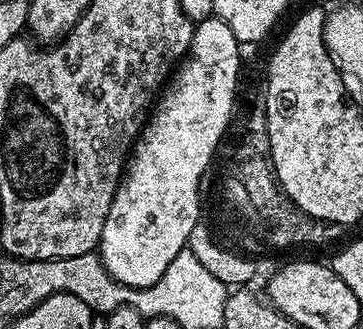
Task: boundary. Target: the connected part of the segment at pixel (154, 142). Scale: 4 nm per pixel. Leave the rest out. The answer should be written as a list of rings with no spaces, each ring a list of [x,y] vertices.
[[[211,16],[194,24],[189,51],[176,66],[167,88],[158,96],[141,134],[134,141],[115,199],[111,199],[111,211],[107,211],[107,223],[103,223],[99,256],[107,272],[119,283],[132,289],[151,287],[171,267],[171,259],[188,246],[191,231],[199,224],[201,176],[212,163],[213,152],[233,117],[241,52],[242,46],[223,19]]]

